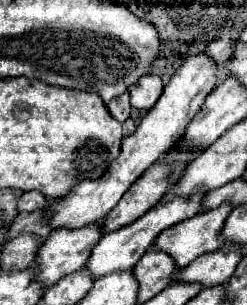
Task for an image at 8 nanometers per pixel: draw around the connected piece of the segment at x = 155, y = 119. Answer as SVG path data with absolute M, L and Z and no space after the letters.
M204 52L186 58L186 62L172 74L170 82L164 86L162 96L158 98L156 106L146 112L146 116L140 120L134 134L126 136L122 142L122 152L112 162L112 166L96 180L80 182L66 198L50 200L50 224L52 228L82 228L94 220L102 220L104 214L108 214L116 202L124 196L124 192L134 184L134 180L146 172L162 152L166 152L178 138L184 134L184 126L192 120L192 114L200 110L200 102L214 90L218 84L218 64Z

